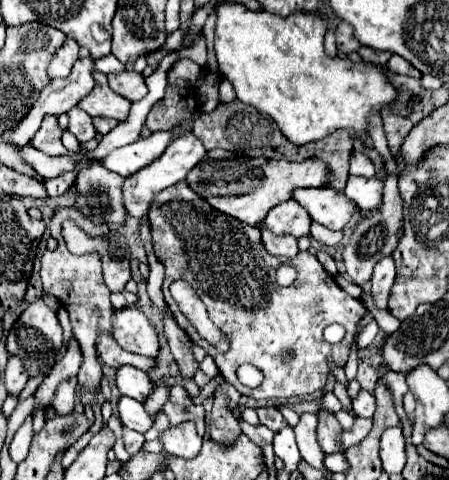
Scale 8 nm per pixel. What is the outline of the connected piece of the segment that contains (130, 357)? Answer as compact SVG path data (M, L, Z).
M98 335L98 341L96 341L96 355L102 363L110 365L110 367L120 367L120 365L132 365L132 367L138 367L142 371L148 371L154 367L154 359L150 357L140 357L136 353L128 353L124 351L116 341L114 337L110 335Z

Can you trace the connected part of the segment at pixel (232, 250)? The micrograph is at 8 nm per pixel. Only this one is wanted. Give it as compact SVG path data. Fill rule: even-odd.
M180 181L154 197L150 213L150 227L154 239L154 253L164 265L164 299L172 311L178 309L168 287L184 279L192 285L198 297L204 301L210 319L230 339L230 351L220 355L210 343L202 341L198 333L192 333L192 341L198 343L216 361L226 383L234 385L242 395L252 399L290 399L304 397L308 391L322 391L332 369L328 361L346 365L348 349L354 339L354 329L366 307L360 299L346 295L336 279L326 273L316 255L302 251L288 259L288 265L296 267L298 277L292 285L280 287L276 283L276 267L284 259L272 257L260 239L260 229L240 223L216 209L212 209L202 197L198 197L186 181ZM338 323L346 329L340 343L328 343L322 331ZM244 363L258 367L264 381L252 389L240 383L236 369Z

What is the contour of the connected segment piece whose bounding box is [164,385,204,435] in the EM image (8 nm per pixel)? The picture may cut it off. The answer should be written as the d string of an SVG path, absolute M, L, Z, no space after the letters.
M182 385L172 387L170 401L164 405L164 413L168 415L170 425L178 425L182 421L194 421L200 435L204 435L204 409L202 405L196 405L188 391Z

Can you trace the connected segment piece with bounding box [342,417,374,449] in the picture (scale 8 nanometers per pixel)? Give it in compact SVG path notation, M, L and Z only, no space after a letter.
M358 417L358 419L354 421L352 429L342 431L342 445L344 445L344 449L348 449L348 447L352 447L352 445L360 443L360 441L362 441L362 439L370 433L372 423L374 423L374 419L364 419L364 417Z

